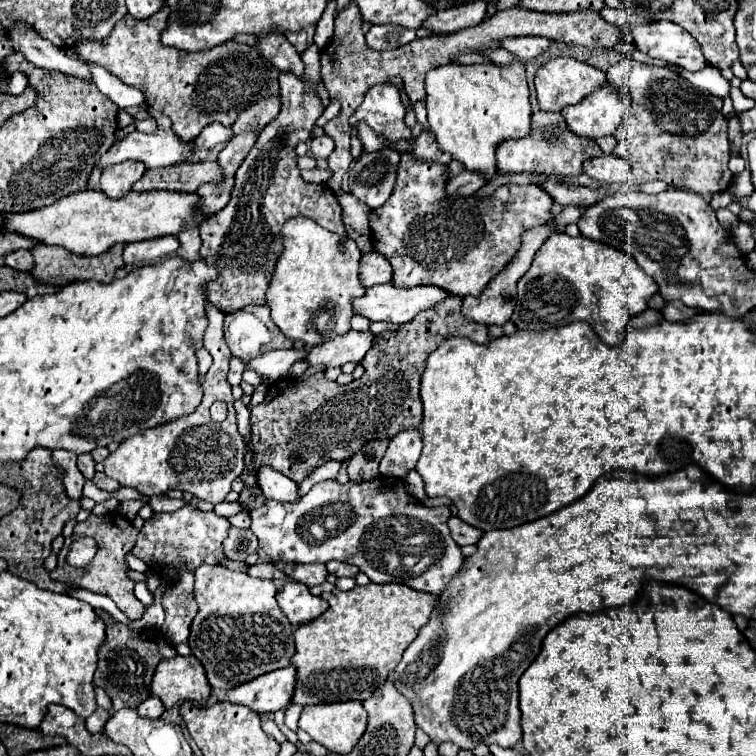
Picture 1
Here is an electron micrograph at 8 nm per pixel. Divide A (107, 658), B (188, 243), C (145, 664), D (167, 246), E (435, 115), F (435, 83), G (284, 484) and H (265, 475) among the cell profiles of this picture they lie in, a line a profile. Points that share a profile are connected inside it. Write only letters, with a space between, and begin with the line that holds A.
A C
B
D
E F
G H

